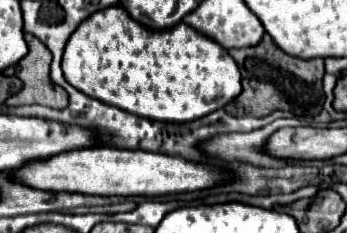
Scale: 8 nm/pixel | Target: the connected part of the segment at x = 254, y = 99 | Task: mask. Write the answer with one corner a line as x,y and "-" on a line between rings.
270,35
248,49
230,49
228,51
240,67
242,73
242,93
224,109
236,115
254,115
266,117
272,111
290,111
298,117
314,117
320,113
324,103
322,77
324,77
324,61
322,59
298,59
286,55
280,47
274,45

